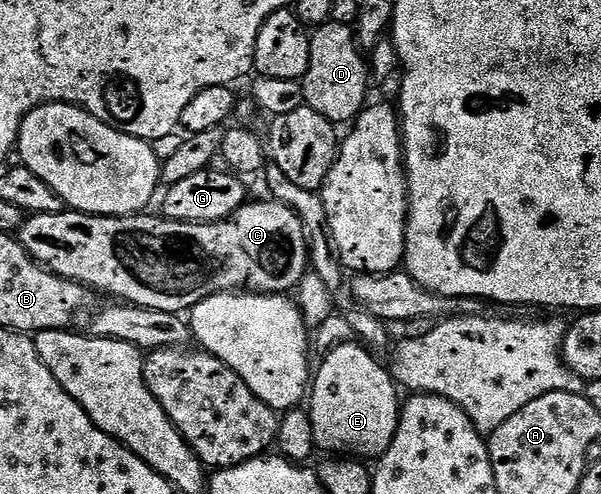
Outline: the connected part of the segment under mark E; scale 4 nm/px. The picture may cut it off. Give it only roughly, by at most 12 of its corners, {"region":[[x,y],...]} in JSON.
{"region":[[362,343],[322,357],[309,388],[315,443],[378,458],[401,394]]}

